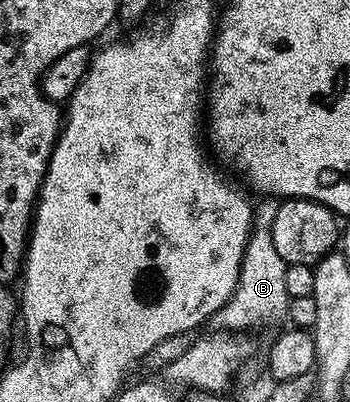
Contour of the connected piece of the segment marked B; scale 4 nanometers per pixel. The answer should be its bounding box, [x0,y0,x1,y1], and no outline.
[210,195,290,333]

